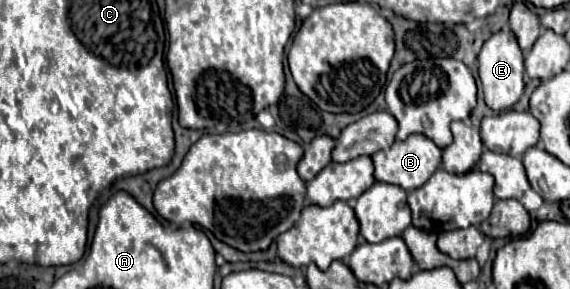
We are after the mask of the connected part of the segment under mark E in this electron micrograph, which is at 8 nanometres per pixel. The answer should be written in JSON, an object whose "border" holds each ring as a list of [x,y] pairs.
{"border":[[[508,27],[500,29],[484,43],[478,55],[478,75],[484,87],[484,101],[494,111],[510,109],[524,93],[524,55],[516,35]]]}

